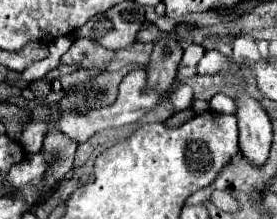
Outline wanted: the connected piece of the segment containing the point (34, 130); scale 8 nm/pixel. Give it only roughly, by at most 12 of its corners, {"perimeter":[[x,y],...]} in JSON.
{"perimeter":[[41,121],[23,127],[21,143],[29,153],[39,153],[45,137]]}

